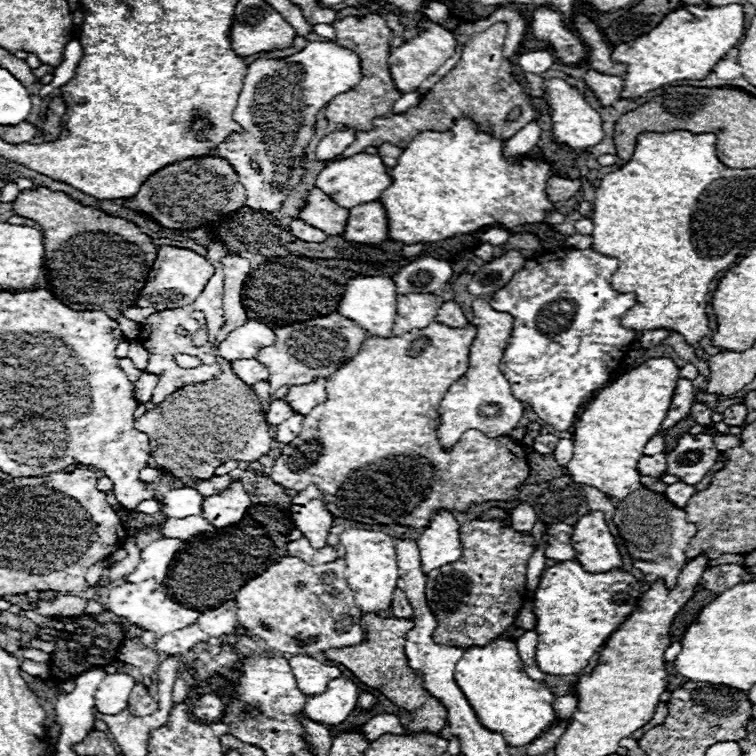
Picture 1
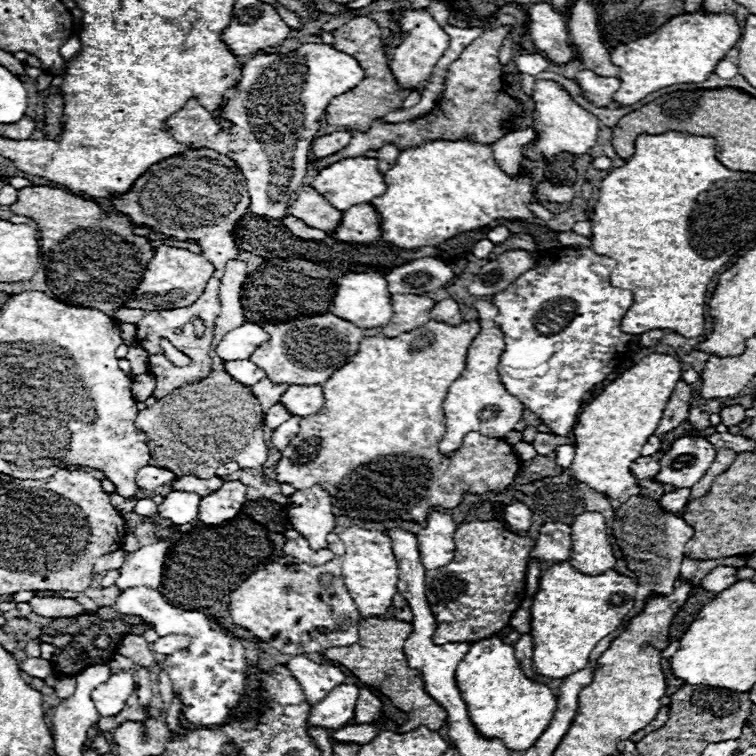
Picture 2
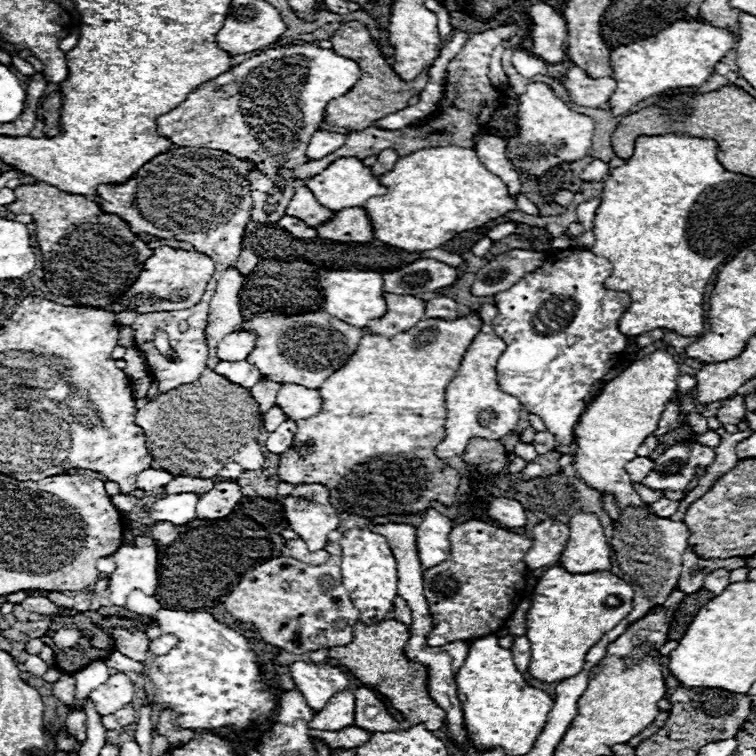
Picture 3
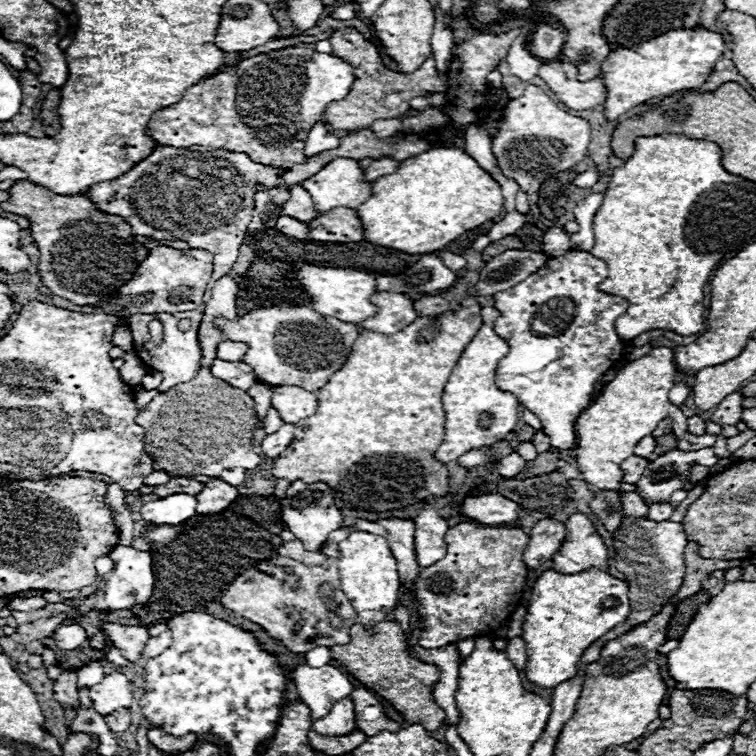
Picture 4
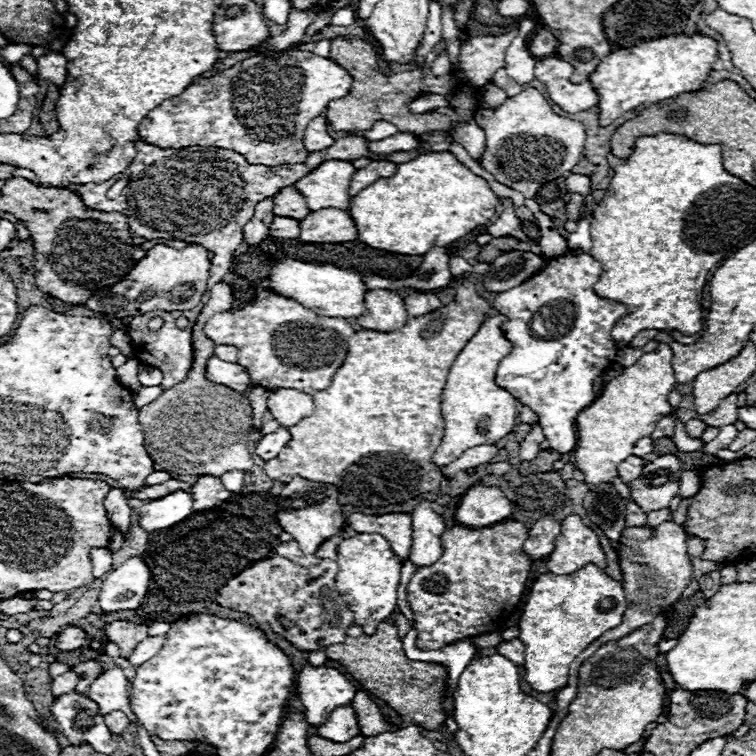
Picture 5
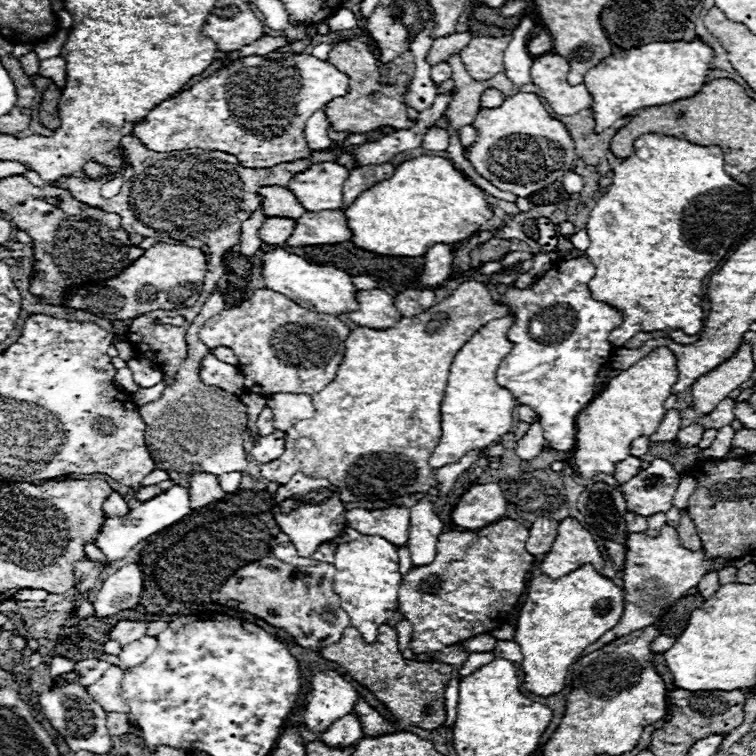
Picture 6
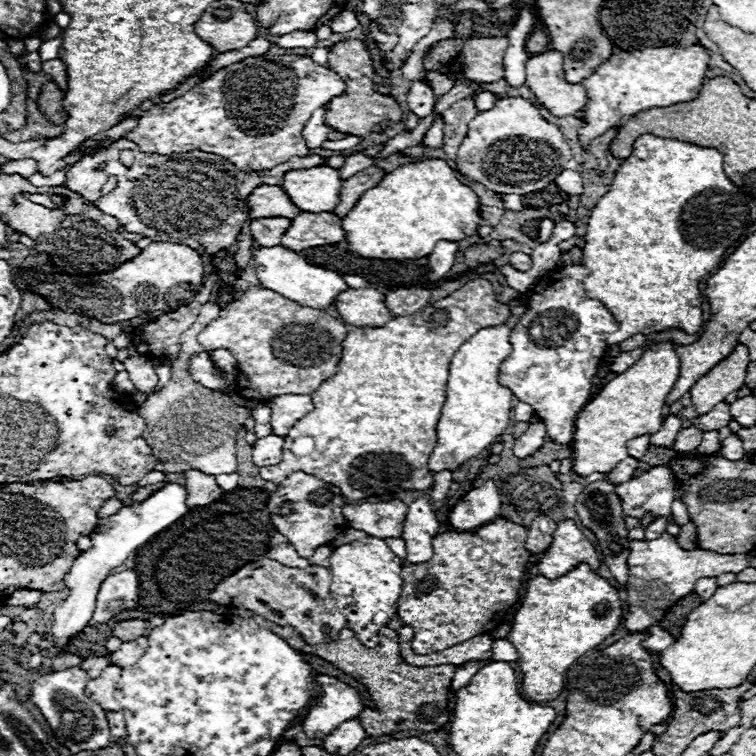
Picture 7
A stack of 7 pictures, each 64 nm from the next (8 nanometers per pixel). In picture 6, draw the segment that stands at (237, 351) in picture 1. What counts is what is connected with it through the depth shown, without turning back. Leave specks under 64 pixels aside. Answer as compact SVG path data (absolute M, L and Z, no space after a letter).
M220 346L220 348L212 350L212 354L214 354L220 362L226 362L226 364L232 364L232 366L236 366L236 364L238 364L236 356L234 356L234 354L232 354L232 350L230 350L230 348L226 348L226 346Z

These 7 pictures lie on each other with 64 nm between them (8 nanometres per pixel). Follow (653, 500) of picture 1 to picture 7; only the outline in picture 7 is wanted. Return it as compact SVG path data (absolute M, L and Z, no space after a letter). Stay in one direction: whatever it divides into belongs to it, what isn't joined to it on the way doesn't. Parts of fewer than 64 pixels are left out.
M664 532L656 540L632 540L628 556L628 614L624 618L626 630L642 632L662 620L664 612L680 598L692 592L694 582L704 576L720 576L724 572L742 572L748 566L744 554L716 554L708 550L682 550L678 542Z

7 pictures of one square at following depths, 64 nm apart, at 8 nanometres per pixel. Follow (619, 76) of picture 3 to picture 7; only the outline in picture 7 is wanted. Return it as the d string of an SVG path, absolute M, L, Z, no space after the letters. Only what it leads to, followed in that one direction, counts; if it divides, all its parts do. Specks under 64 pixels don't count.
M696 44L690 48L646 48L634 52L618 52L608 62L604 62L592 76L580 82L586 88L588 102L582 114L582 128L578 130L578 140L584 148L608 128L620 126L626 118L644 112L648 108L664 108L680 102L694 100L702 88L704 74L708 70L710 56Z

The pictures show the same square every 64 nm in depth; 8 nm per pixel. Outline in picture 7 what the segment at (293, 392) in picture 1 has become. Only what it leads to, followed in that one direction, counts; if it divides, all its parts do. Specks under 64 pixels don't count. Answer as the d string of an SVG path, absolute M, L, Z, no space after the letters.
M288 394L276 396L266 402L272 408L272 432L276 436L286 436L288 430L300 420L308 410L312 410L312 400L308 394Z

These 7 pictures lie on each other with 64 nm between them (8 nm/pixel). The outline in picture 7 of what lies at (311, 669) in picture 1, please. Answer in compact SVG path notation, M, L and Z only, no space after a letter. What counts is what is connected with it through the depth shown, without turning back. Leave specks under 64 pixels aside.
M320 676L320 686L324 688L324 698L318 706L310 708L304 718L304 732L308 738L326 738L346 720L358 720L364 704L360 694L332 676Z

